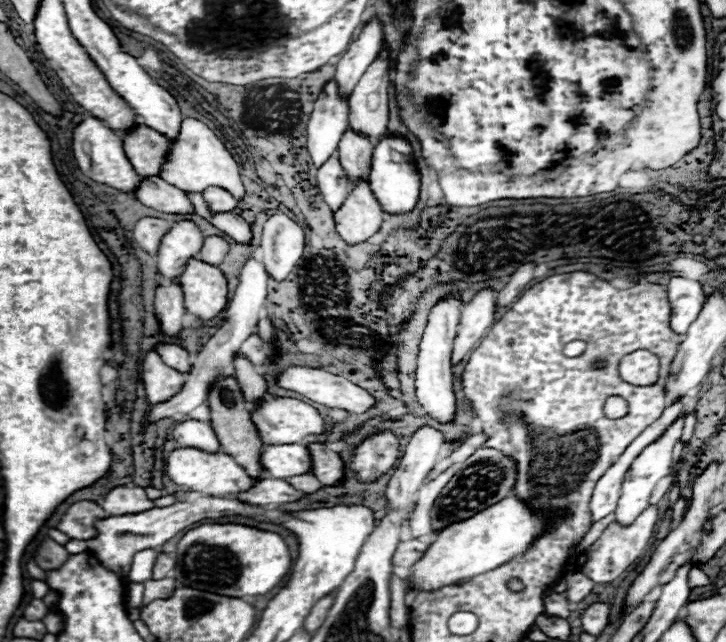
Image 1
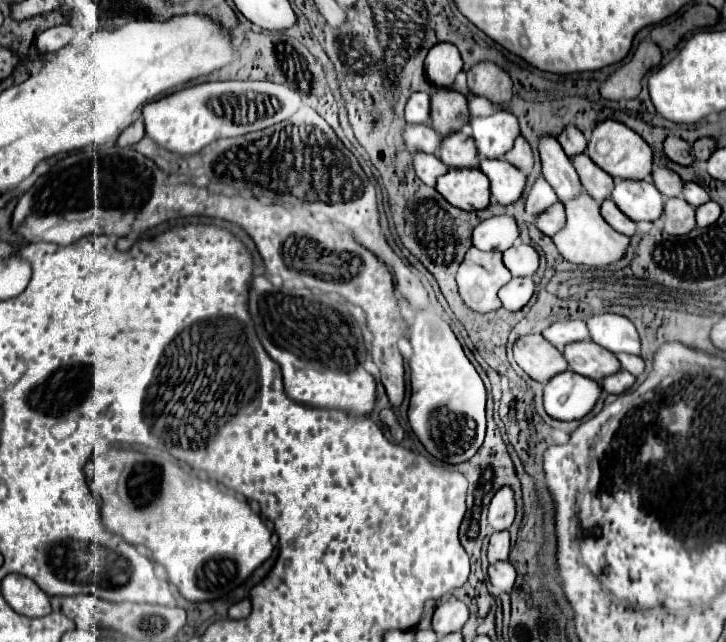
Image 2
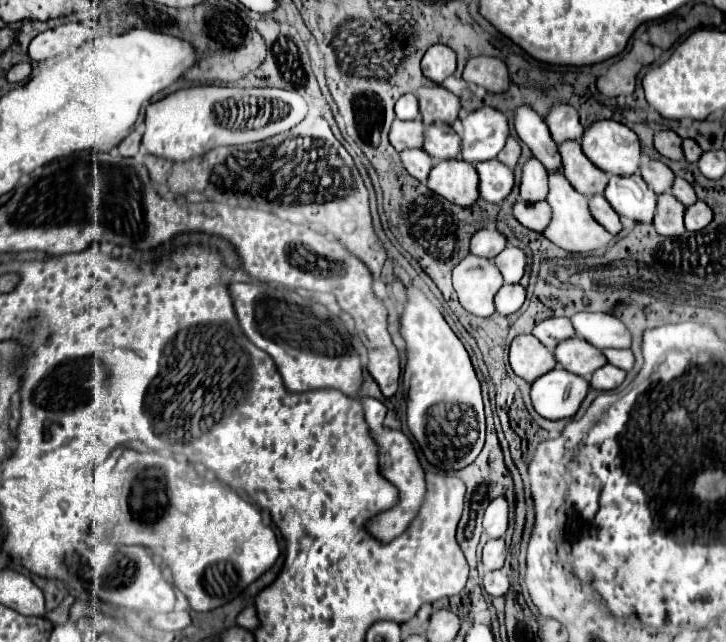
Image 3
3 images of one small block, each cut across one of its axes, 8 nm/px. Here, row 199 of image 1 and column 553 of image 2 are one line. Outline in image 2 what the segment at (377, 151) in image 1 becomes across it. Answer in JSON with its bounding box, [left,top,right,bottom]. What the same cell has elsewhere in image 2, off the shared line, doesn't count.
[544,370,600,420]

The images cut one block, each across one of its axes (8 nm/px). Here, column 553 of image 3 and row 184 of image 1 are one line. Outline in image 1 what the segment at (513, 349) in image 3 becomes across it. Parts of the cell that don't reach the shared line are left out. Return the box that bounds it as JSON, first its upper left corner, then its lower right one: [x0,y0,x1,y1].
[334,182,382,242]

